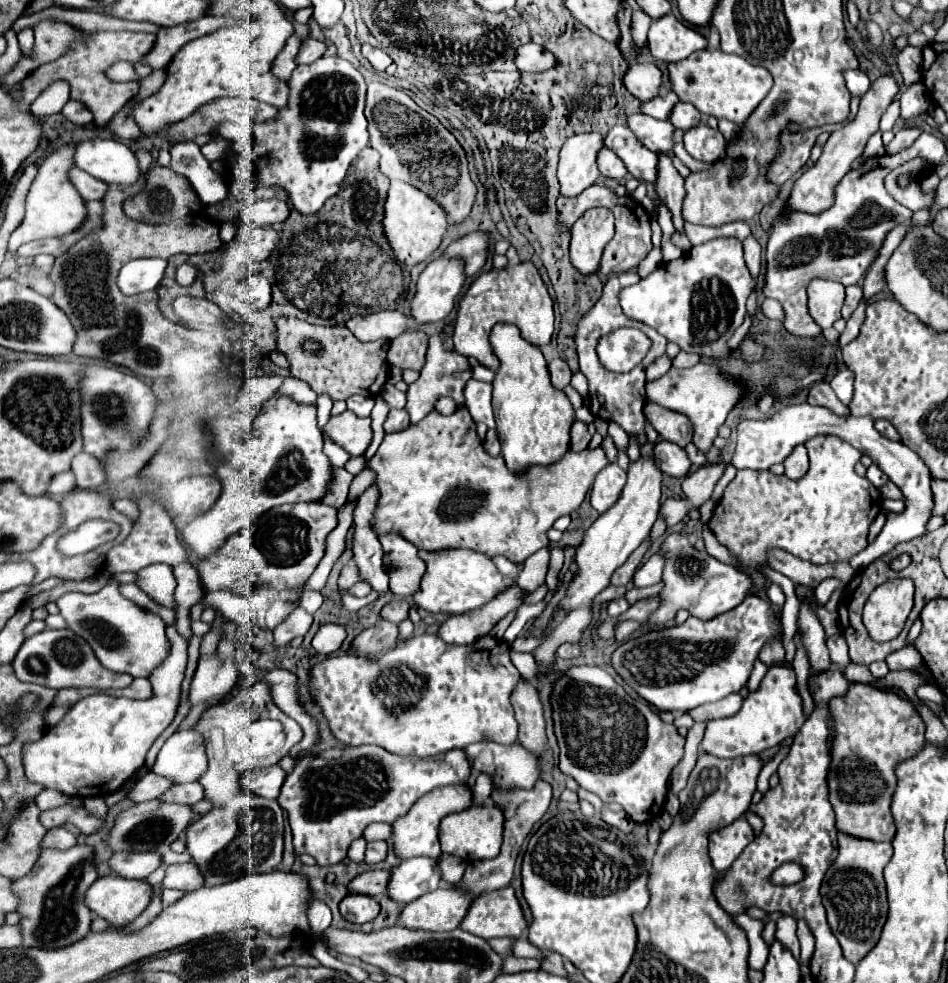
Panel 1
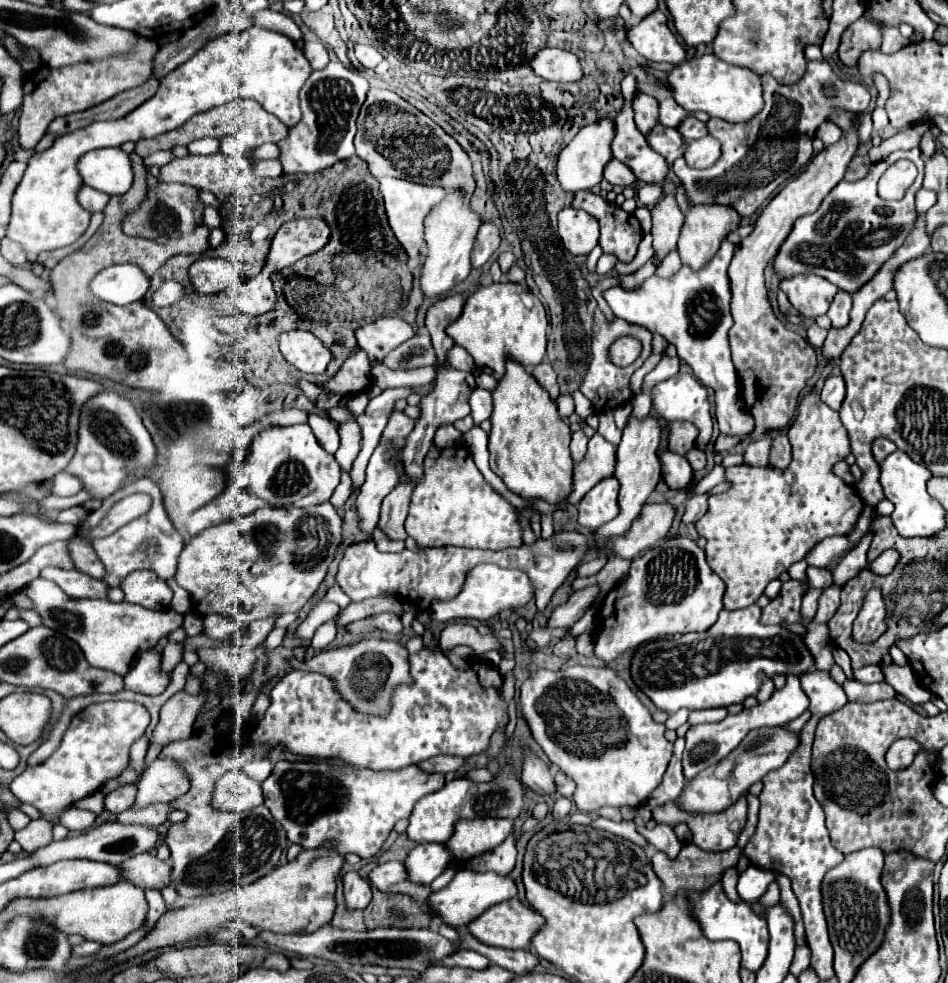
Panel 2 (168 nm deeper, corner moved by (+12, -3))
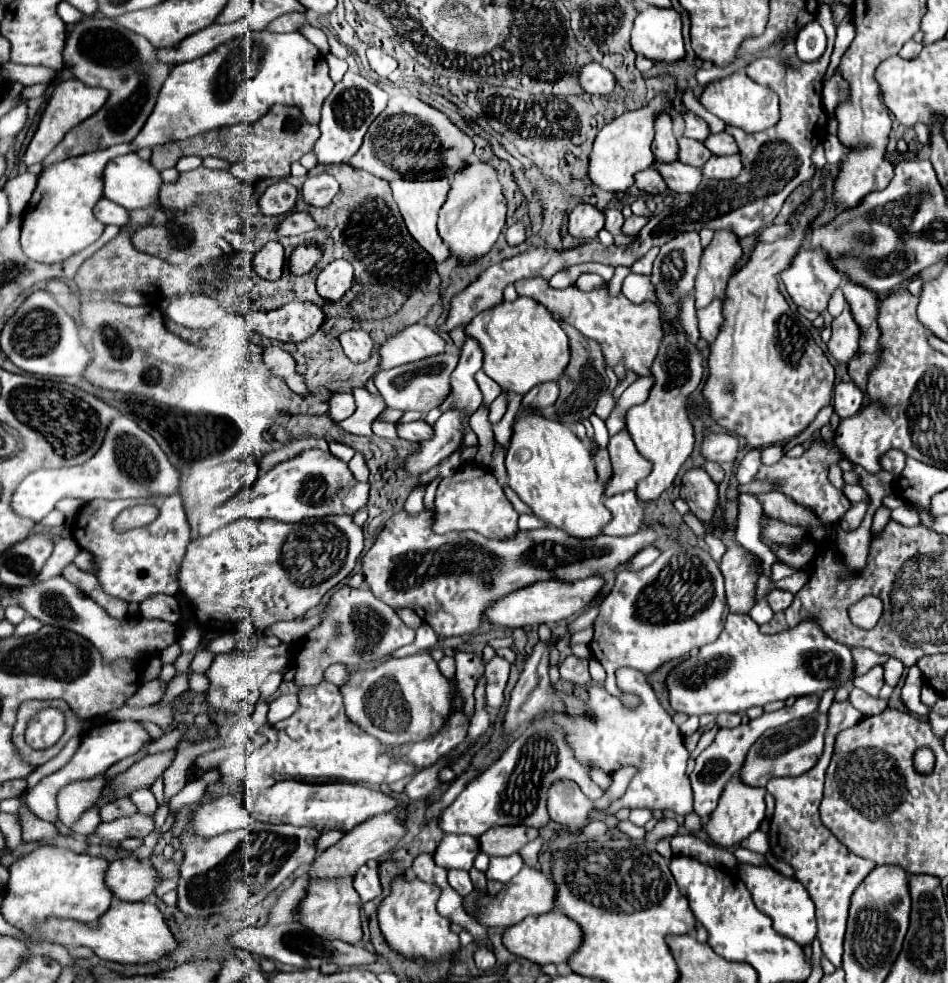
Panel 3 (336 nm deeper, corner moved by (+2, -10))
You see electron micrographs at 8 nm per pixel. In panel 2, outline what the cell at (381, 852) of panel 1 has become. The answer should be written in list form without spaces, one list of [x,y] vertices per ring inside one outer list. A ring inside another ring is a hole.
[[[277,761],[271,775],[263,781],[263,795],[271,815],[285,827],[287,839],[295,845],[303,845],[301,849],[307,851],[327,847],[337,853],[357,853],[361,859],[373,859],[391,833],[393,825],[399,819],[411,815],[411,807],[415,805],[415,801],[419,801],[423,795],[439,791],[443,785],[443,773],[429,773],[423,771],[419,765],[409,765],[397,771],[373,771],[351,767],[341,761]]]

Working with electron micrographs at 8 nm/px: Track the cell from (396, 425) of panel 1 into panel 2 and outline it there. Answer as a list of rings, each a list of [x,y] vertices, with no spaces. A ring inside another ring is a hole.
[[[393,411],[389,417],[389,423],[383,431],[381,441],[391,441],[391,439],[405,439],[407,431],[411,429],[411,419],[403,415],[401,411]]]

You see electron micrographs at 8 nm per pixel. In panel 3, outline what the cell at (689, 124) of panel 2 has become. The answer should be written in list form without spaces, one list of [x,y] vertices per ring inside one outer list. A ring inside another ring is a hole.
[[[727,132],[721,134],[711,134],[705,142],[703,142],[715,156],[727,156],[727,154],[737,154],[739,146],[735,142],[735,138]]]

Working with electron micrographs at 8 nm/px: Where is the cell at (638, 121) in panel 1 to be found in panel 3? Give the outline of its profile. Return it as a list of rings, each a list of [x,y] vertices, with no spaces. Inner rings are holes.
[[[679,138],[679,160],[683,164],[691,164],[701,168],[713,154],[701,142],[693,142],[691,138]]]

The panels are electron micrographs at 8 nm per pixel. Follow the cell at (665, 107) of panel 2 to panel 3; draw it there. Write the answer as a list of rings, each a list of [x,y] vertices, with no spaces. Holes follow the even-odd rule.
[[[693,112],[683,114],[683,120],[685,120],[685,136],[687,136],[687,138],[693,138],[693,140],[699,140],[699,142],[705,142],[707,136],[711,134],[707,122],[705,122],[703,118],[695,116]]]

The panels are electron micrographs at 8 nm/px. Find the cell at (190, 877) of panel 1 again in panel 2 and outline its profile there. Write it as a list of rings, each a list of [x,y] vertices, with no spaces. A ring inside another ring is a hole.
[[[135,855],[121,867],[125,879],[141,889],[163,889],[171,885],[171,865],[155,855]]]

